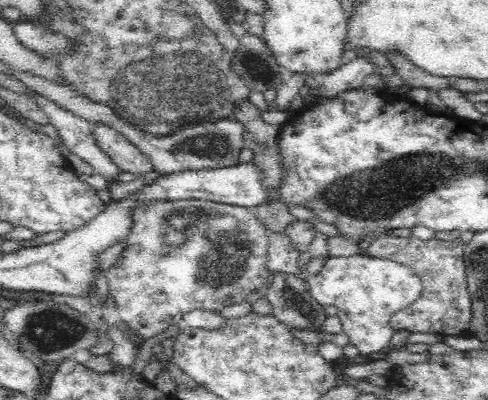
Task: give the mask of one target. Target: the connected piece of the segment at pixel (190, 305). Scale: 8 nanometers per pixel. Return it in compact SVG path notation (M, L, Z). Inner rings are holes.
M138 198L138 204L134 205L129 213L129 219L132 224L130 232L124 241L127 247L117 259L115 264L109 269L103 271L108 280L110 296L115 303L115 308L119 312L121 321L128 324L142 338L151 338L163 333L169 326L181 324L182 317L193 310L207 310L220 312L227 306L241 304L246 301L250 292L264 286L268 280L269 269L265 265L265 254L269 247L268 237L257 218L253 217L247 208L239 206L228 206L227 204L218 204L207 200L177 200L177 201L141 201Z

